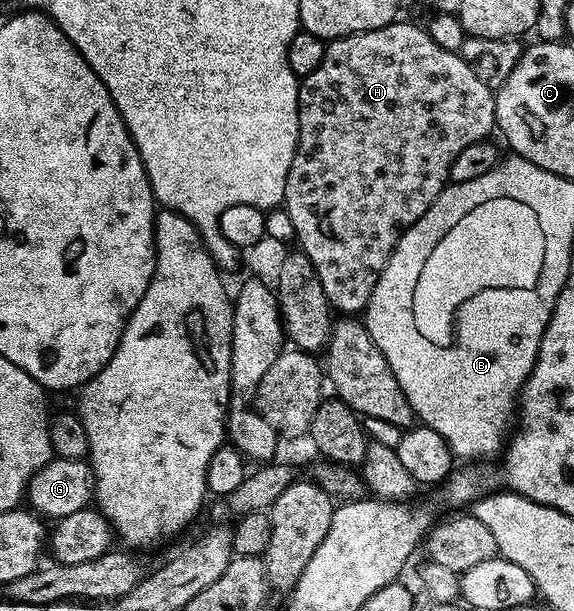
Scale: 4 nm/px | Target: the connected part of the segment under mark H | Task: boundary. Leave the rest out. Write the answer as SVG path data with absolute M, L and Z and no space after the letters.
M393 21L382 29L363 31L357 35L331 40L325 46L324 56L318 69L314 69L314 73L305 75L299 80L298 129L300 132L294 161L286 177L286 193L282 206L290 213L290 221L294 221L295 242L299 250L304 251L306 257L313 262L316 278L322 283L331 306L348 317L355 316L367 308L370 297L374 293L374 285L386 269L402 233L406 233L406 229L410 229L410 225L414 225L414 221L418 221L418 217L422 217L422 213L426 213L426 209L430 209L430 205L434 205L436 198L443 193L445 187L449 186L448 174L454 161L458 161L458 153L462 153L462 149L478 141L488 139L491 131L496 127L496 96L493 88L482 85L482 81L478 81L474 69L459 53L442 49L442 45L437 45L434 37L430 37L430 33L421 24L419 27L416 23L400 22Z

